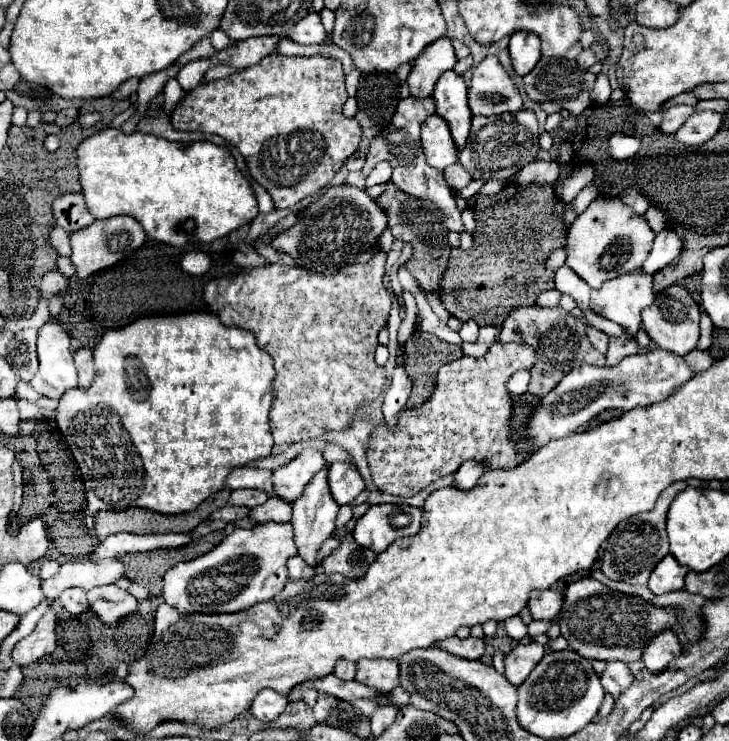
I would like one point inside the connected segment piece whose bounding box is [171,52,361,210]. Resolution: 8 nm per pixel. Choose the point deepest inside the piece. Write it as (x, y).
(285, 115)

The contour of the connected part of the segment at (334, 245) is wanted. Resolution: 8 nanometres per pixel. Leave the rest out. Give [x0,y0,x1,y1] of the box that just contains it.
[271,186,387,274]

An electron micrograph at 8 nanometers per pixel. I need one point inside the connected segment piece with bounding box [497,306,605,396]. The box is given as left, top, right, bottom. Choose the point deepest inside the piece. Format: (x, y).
(560, 340)

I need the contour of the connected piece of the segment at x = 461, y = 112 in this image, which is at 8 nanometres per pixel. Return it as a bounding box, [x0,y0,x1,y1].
[433,70,471,148]

